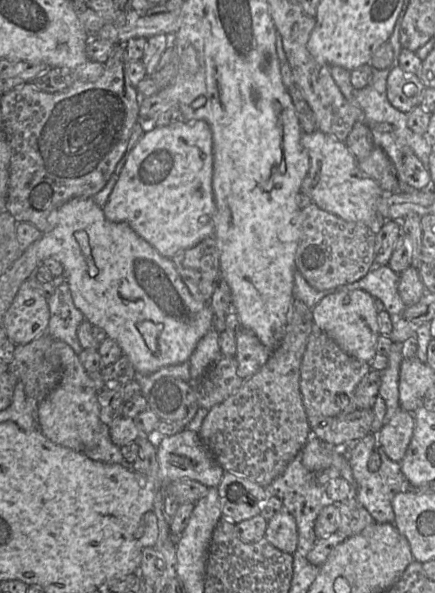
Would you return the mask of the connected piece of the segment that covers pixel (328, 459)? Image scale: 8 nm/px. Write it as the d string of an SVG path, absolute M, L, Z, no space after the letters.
M312 435L301 453L304 467L312 473L318 473L328 467L337 468L340 476L350 484L351 496L356 496L356 482L342 446L331 445Z

